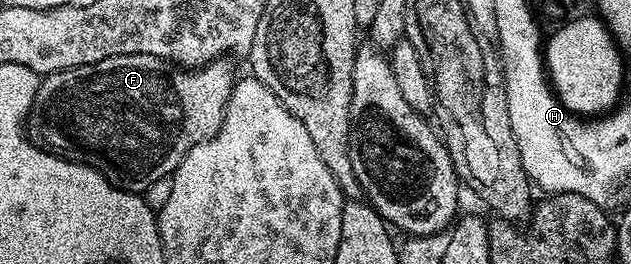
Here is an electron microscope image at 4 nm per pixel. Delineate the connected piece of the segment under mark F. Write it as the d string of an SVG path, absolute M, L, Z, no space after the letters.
M128 53L48 74L29 112L29 139L56 157L66 157L69 161L80 161L82 165L98 169L116 189L144 194L155 179L175 172L191 147L211 139L219 131L235 84L233 65L229 61L232 60L218 59L210 65L189 68L155 55Z

